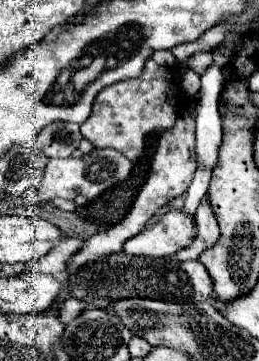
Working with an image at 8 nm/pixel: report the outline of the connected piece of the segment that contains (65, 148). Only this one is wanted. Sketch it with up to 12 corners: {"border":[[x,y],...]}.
{"border":[[53,122],[37,144],[49,158],[69,158],[81,140],[79,124]]}

